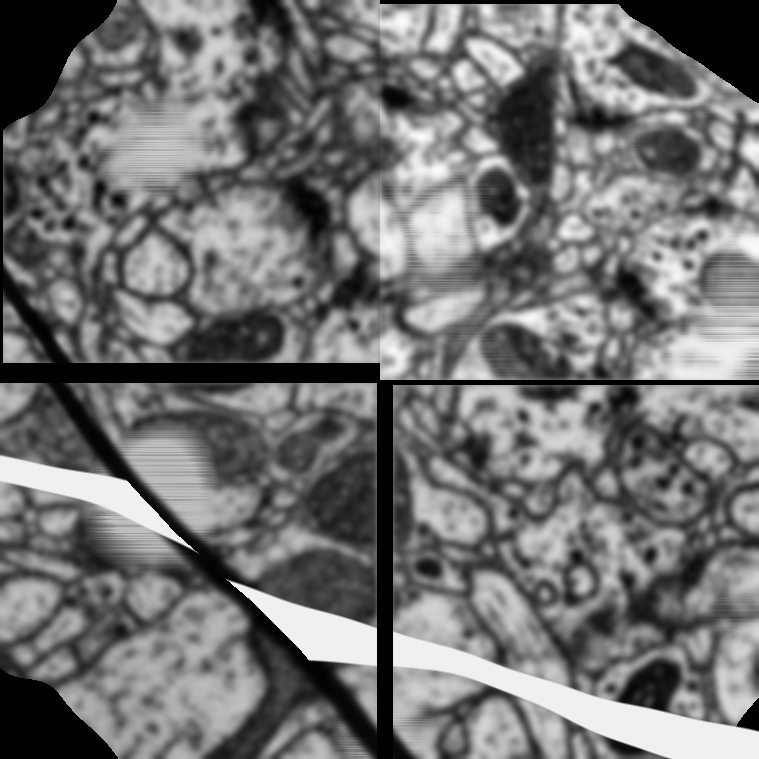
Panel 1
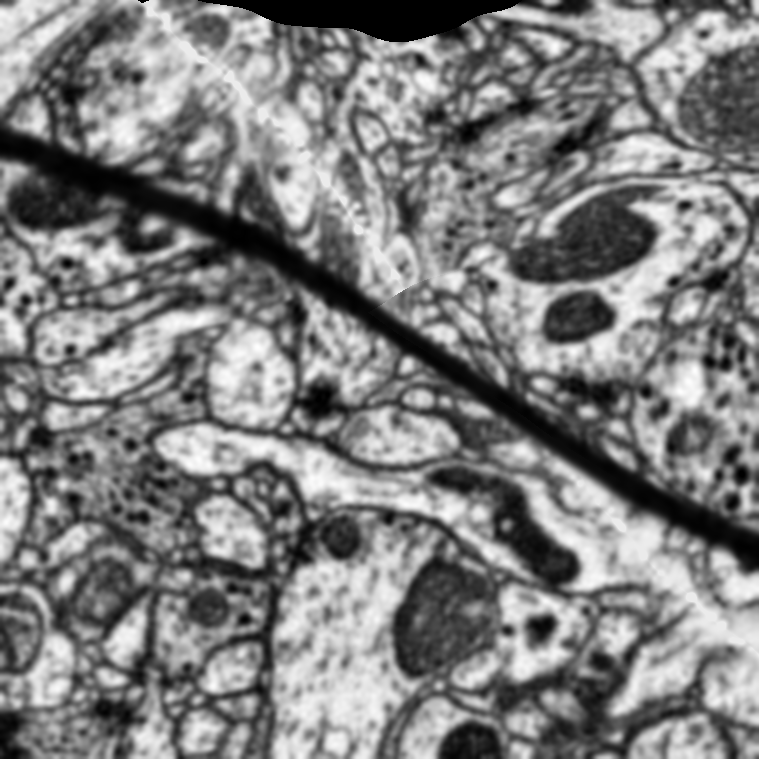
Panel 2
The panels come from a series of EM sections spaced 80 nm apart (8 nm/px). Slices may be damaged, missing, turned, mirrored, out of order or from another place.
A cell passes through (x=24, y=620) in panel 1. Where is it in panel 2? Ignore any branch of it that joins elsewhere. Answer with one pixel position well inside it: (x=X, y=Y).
(x=146, y=750)

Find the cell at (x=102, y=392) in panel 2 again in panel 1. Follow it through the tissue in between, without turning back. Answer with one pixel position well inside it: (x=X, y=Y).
(x=153, y=268)

